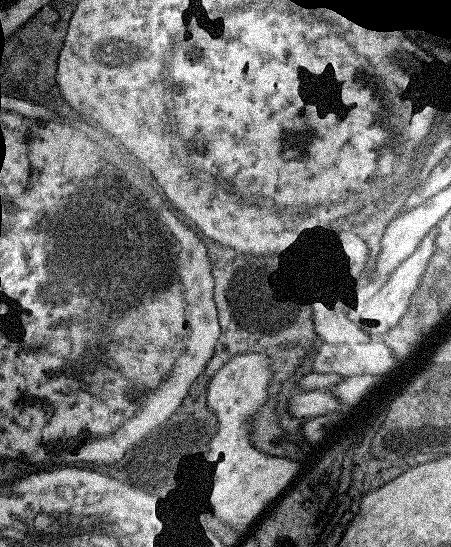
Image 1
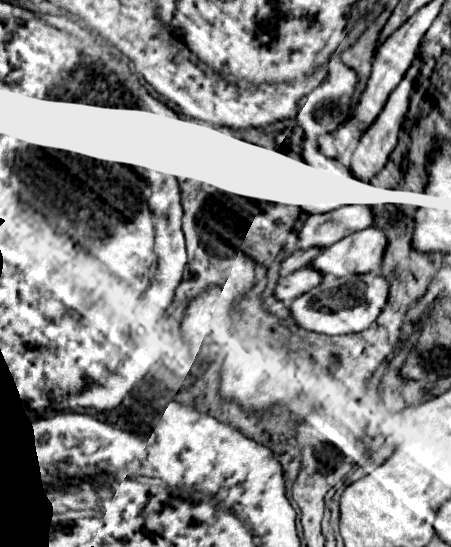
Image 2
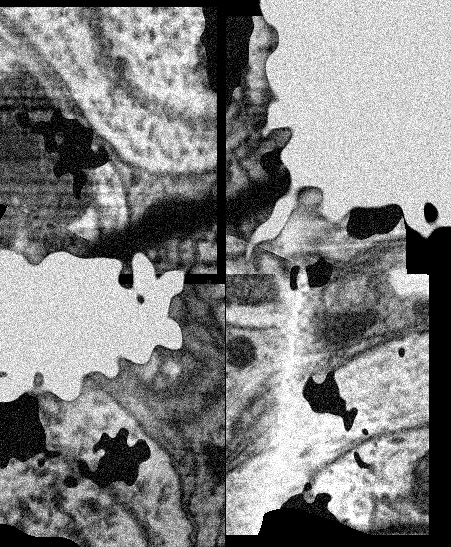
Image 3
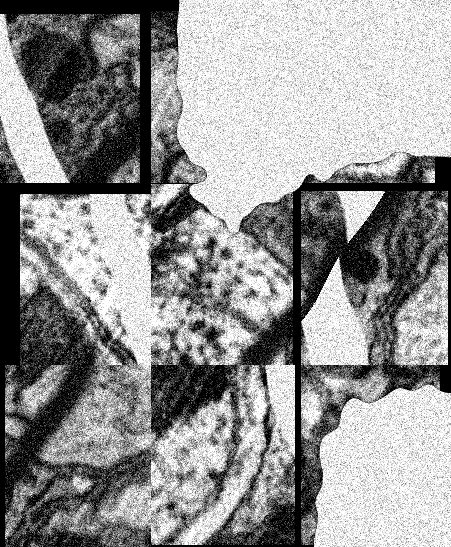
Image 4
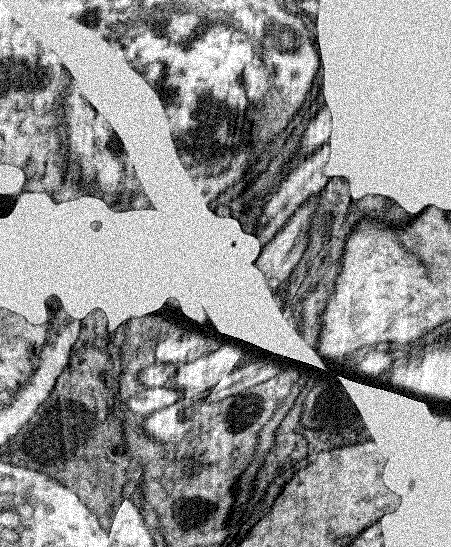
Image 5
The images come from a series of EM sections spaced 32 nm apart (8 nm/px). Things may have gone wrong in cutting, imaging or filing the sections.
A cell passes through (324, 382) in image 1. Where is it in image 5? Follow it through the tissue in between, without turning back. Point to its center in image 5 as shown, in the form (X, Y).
(158, 375)

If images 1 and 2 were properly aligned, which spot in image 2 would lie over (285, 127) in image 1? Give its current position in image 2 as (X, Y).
(256, 14)

